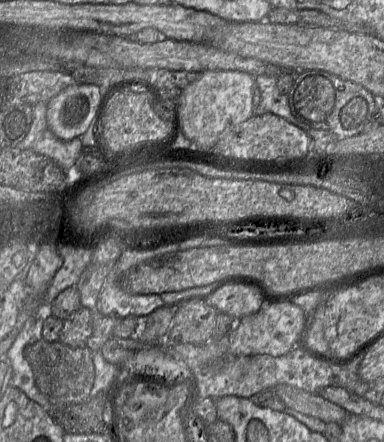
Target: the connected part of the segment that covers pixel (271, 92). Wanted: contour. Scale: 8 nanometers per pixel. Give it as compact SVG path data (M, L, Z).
M258 75L254 78L260 91L260 103L255 109L253 106L253 115L272 113L304 131L311 128L293 116L288 94L281 94L277 88L277 75Z

